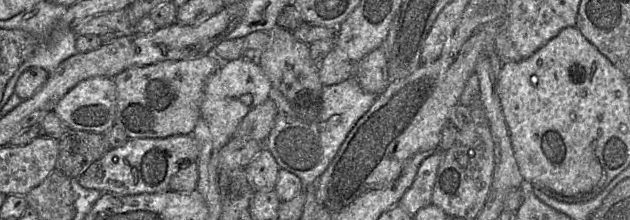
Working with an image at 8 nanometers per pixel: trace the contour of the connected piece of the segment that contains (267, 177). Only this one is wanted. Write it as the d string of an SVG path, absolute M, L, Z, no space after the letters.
M265 146L244 168L246 177L255 191L275 189L279 169L274 156Z

